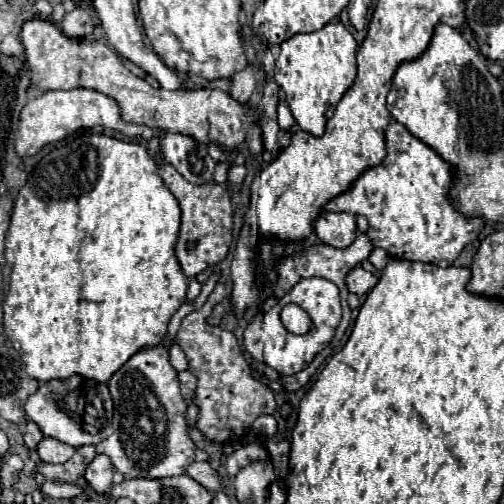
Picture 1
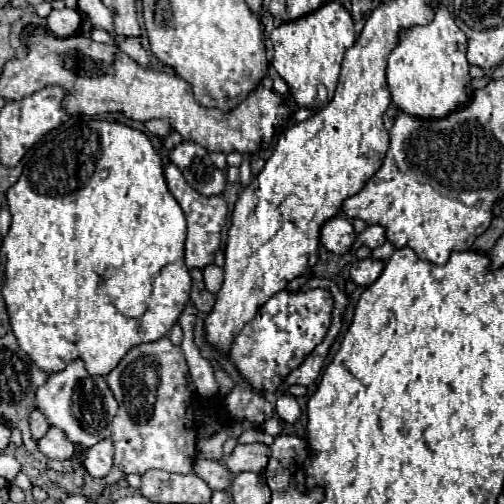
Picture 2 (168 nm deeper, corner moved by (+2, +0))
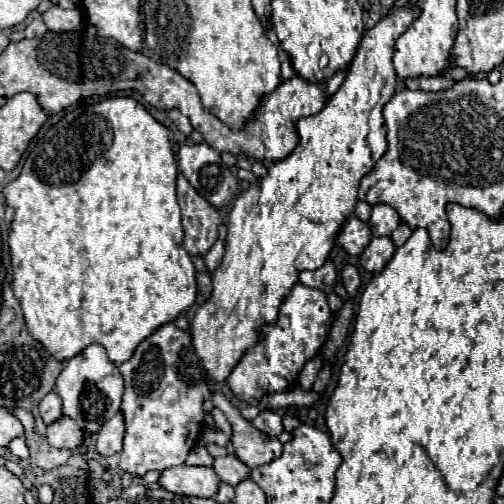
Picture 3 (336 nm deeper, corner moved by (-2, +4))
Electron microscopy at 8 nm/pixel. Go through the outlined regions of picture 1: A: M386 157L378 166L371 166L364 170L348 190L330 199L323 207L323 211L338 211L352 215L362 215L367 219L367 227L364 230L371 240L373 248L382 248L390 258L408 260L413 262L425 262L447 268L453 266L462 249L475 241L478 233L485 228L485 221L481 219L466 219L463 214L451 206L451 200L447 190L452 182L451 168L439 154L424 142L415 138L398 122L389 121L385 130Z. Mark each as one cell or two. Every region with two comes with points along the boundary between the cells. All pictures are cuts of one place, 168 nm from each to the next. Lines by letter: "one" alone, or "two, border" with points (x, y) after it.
A: one

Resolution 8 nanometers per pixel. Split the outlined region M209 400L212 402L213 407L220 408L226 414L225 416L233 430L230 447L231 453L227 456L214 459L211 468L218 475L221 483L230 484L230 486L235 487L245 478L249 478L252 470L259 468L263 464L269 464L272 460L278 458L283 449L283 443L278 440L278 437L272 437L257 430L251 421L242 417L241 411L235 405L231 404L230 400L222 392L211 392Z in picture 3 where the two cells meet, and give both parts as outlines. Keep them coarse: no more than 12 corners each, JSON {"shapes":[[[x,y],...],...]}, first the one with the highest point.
{"shapes":[[[222,392],[209,400],[232,426],[231,454],[251,471],[283,443],[257,430]],[[233,454],[214,459],[221,483],[235,487],[250,476],[250,468]]]}

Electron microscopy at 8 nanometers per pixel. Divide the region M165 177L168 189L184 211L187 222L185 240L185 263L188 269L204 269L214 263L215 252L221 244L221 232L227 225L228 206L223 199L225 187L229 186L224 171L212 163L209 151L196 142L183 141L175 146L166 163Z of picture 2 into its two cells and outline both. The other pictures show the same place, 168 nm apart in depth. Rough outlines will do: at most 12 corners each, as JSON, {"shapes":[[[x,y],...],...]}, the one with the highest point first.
{"shapes":[[[183,141],[169,155],[191,188],[223,195],[229,186],[209,151]],[[167,162],[168,189],[187,222],[185,263],[214,263],[227,225],[223,195],[206,197]]]}

